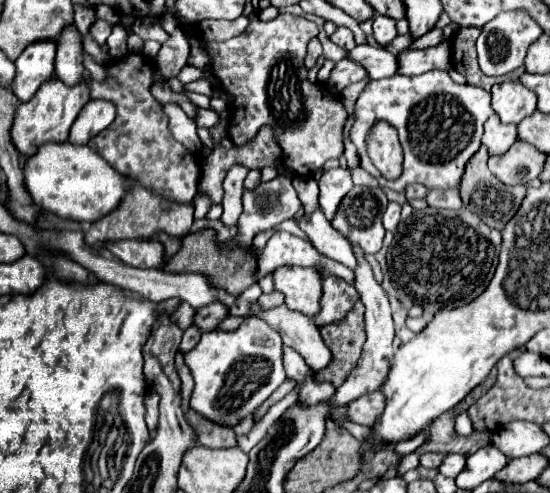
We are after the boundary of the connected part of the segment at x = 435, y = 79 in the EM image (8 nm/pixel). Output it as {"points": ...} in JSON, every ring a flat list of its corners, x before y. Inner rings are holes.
{"points":[[432,70,419,76,394,75,390,78,371,80,356,102,356,120,350,136,358,146,360,166,370,172,382,188,404,190,408,184,420,182,424,186,448,190,458,188,466,162,480,148,482,126,492,114,490,94,480,88,468,88,452,82,448,72],[376,122,388,122,398,130,404,150,402,174,396,180,386,180,366,152,366,134]]}

